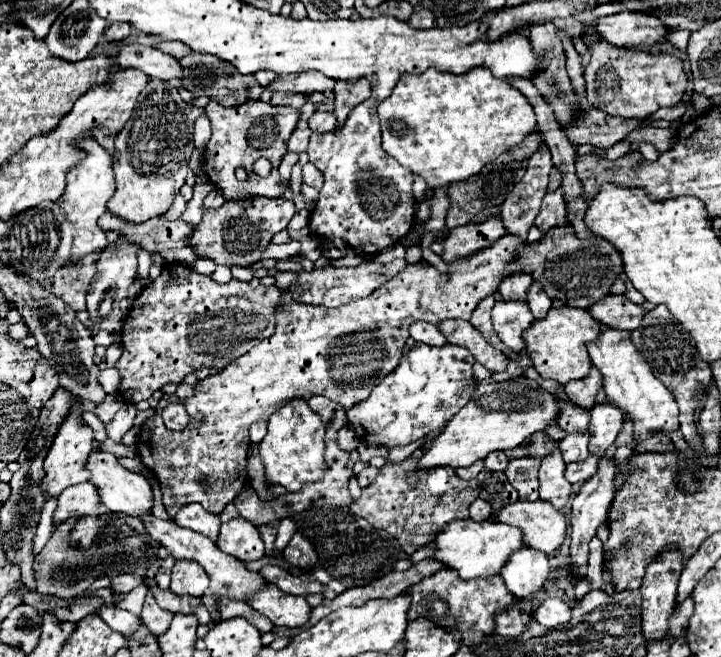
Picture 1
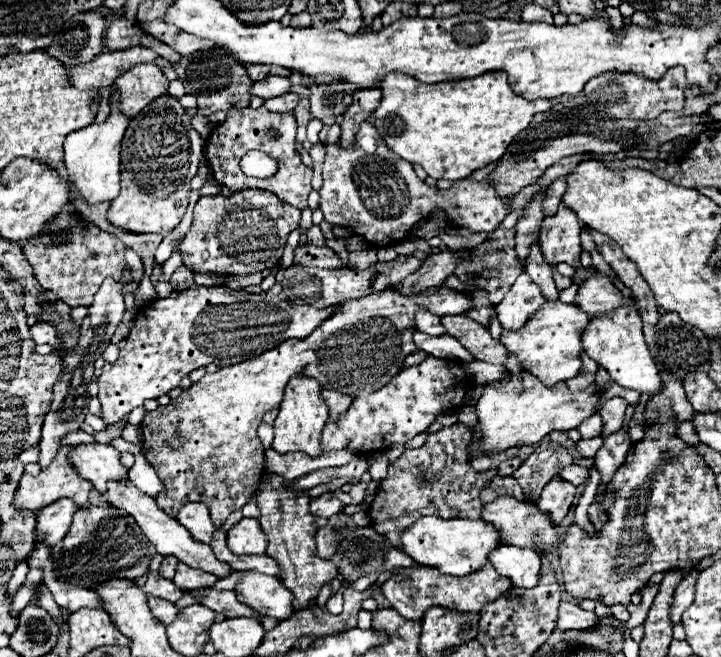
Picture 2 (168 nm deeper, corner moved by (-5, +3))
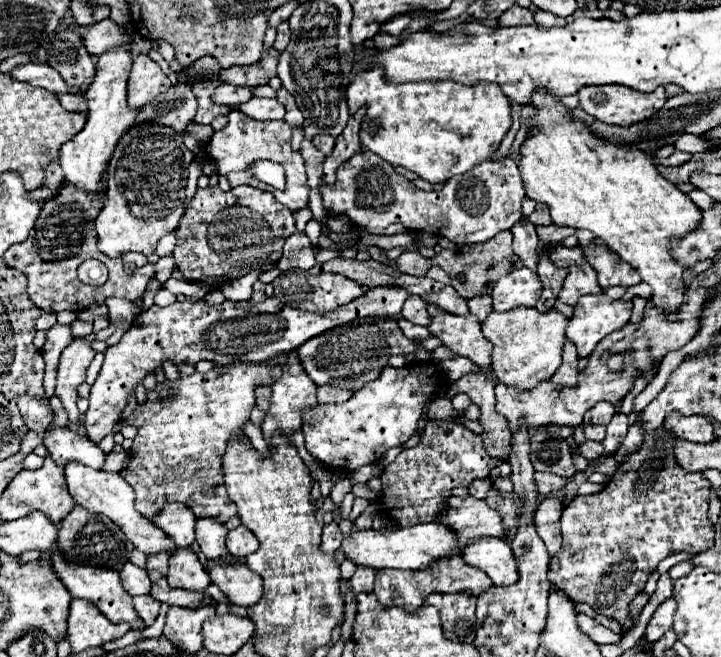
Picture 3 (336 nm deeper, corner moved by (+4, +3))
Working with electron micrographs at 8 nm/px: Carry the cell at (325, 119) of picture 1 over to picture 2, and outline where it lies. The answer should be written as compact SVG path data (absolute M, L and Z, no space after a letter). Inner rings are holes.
M334 124L334 126L324 126L320 130L320 142L326 146L326 144L338 144L340 140L340 126Z

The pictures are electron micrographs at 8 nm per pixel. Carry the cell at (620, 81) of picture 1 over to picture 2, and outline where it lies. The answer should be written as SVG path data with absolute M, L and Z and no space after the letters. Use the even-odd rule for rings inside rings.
M670 68L666 76L658 82L646 80L638 74L622 74L622 72L606 72L602 76L592 78L586 88L584 96L590 104L598 110L614 116L614 118L634 118L634 120L648 120L658 118L666 110L682 110L684 108L684 90L688 88L684 68Z

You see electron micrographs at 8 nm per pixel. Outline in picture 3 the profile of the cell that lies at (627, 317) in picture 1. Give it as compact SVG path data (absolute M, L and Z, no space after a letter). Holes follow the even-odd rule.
M557 244L553 248L553 256L551 258L553 258L555 266L569 268L569 273L558 295L558 299L563 304L575 306L581 296L587 296L587 294L601 296L603 294L603 288L597 282L597 272L587 262L581 246L567 248L567 246Z

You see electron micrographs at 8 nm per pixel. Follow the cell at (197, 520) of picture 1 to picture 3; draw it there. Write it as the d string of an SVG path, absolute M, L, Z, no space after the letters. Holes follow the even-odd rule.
M179 502L165 504L165 508L153 516L153 522L175 540L177 548L187 548L195 542L197 516L191 512L191 508Z

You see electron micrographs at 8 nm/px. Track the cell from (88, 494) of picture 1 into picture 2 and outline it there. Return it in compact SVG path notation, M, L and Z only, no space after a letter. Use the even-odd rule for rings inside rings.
M68 498L58 500L48 508L42 508L36 514L36 542L46 542L48 546L54 546L56 542L60 542L66 536L72 524L72 514L76 510L78 506Z

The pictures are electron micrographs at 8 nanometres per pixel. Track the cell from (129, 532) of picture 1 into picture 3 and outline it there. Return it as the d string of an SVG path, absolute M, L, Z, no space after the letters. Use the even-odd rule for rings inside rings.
M75 506L59 524L59 538L57 538L57 552L69 564L85 564L85 566L99 566L121 572L123 564L129 562L133 552L133 544L123 536L123 530L117 528L107 516L91 516L83 506Z

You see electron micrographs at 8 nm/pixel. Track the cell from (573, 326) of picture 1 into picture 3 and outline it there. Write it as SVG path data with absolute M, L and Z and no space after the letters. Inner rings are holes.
M515 308L511 312L491 312L483 320L483 334L493 344L493 364L491 370L499 382L507 386L517 386L521 390L531 390L539 382L551 378L559 364L563 344L567 340L565 328L569 318L559 310L539 312L537 308Z

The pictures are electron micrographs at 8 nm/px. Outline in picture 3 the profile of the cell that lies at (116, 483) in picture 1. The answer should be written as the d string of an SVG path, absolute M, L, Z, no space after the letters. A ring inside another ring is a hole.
M69 428L47 430L43 436L43 444L59 466L69 464L71 460L95 470L101 470L105 466L105 454L101 452L101 448L87 436L79 436Z

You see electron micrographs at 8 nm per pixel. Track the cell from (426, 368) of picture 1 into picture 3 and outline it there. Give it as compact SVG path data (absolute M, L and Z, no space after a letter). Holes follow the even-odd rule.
M433 366L419 368L391 368L355 392L347 402L339 406L315 406L307 408L307 420L303 422L305 448L313 458L331 468L355 470L365 464L377 462L385 450L403 446L415 432L423 408L435 400L441 392L441 378Z

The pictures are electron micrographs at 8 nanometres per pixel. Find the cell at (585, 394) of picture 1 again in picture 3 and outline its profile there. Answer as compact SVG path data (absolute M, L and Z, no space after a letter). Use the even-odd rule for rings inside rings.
M571 340L565 342L565 348L563 348L563 364L559 366L559 370L553 374L553 382L555 384L563 384L563 386L575 386L577 384L577 378L579 378L579 372L577 372L577 352L575 352L575 346L571 344Z

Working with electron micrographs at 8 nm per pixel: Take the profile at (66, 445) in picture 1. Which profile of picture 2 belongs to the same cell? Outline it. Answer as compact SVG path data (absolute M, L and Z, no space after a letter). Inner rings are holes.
M62 446L60 452L56 454L56 458L52 460L52 464L48 468L42 468L42 472L36 478L26 478L26 474L22 476L20 486L16 490L16 496L14 496L14 506L18 510L38 512L40 508L48 506L48 504L52 504L52 502L56 502L60 498L70 498L78 506L84 506L86 504L88 492L92 490L92 484L76 474L76 470L72 468L72 464L68 462L68 452L70 452L70 446Z

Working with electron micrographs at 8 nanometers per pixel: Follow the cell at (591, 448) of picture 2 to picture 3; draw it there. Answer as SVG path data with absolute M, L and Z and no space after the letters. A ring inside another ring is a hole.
M585 440L583 444L579 444L579 454L585 456L587 460L599 458L603 454L603 444L601 442L593 442L593 440Z

